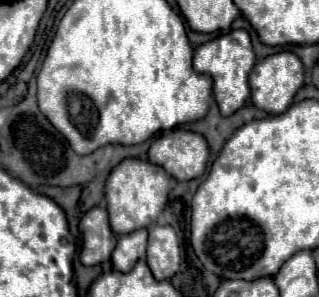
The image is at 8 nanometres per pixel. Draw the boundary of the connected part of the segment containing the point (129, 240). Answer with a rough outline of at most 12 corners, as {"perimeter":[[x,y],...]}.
{"perimeter":[[147,229],[121,235],[113,251],[113,267],[131,271],[145,259]]}

